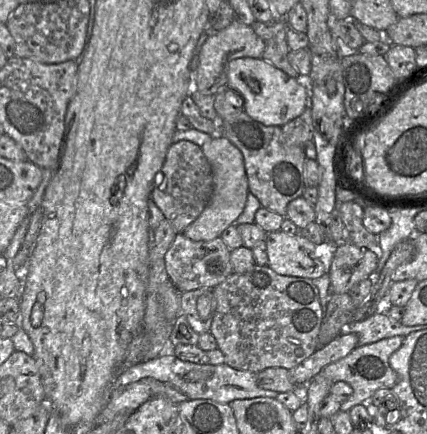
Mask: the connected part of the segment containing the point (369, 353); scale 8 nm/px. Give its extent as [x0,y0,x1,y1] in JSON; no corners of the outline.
[320,336,403,412]

